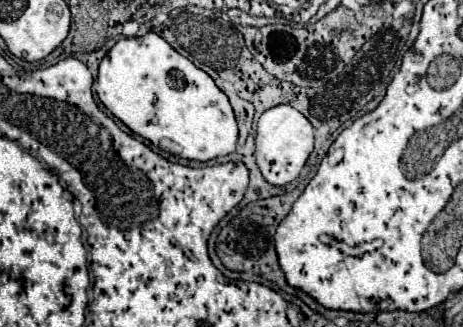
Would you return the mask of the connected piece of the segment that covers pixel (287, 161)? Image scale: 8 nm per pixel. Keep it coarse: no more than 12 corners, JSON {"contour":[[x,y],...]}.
{"contour":[[290,105],[260,115],[256,161],[286,185],[312,153],[314,129]]}

